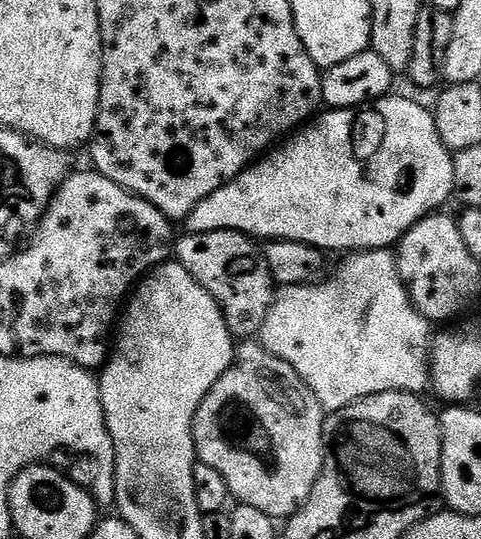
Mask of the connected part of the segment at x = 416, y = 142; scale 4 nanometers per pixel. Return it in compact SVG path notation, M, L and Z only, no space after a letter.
M395 97L378 98L375 102L368 102L365 106L356 106L353 110L328 109L327 114L320 113L314 120L308 121L294 137L287 140L292 140L292 142L284 141L282 145L272 149L266 156L252 162L232 182L217 188L217 192L213 192L213 196L205 196L205 200L201 200L201 204L197 204L197 208L193 208L193 212L189 212L189 216L185 220L186 233L200 234L218 230L235 230L239 234L246 234L252 240L260 240L259 238L263 238L262 240L277 238L297 240L315 246L324 252L330 252L330 250L343 250L342 252L386 250L394 247L399 239L406 236L409 228L413 228L423 218L428 218L430 214L436 213L440 208L446 207L443 205L446 204L447 198L449 202L452 197L451 189L453 188L453 154L452 151L445 148L445 144L437 132L434 113L428 107L426 110L421 103L414 102L411 98Z

